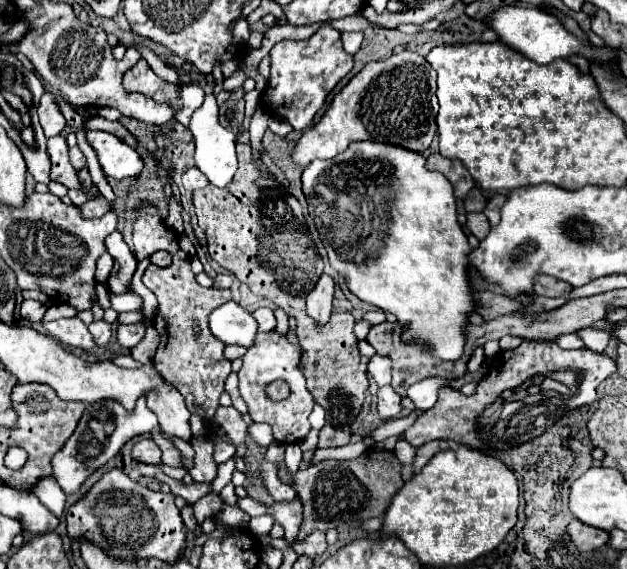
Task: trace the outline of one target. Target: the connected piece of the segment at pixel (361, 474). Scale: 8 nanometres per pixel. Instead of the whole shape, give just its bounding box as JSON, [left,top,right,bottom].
[296,451,402,541]

